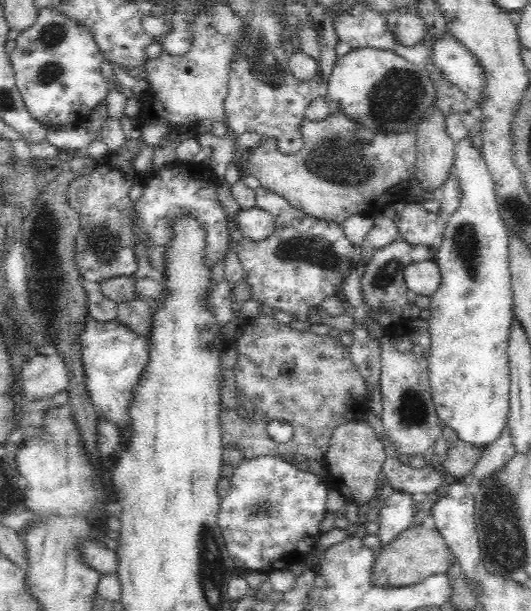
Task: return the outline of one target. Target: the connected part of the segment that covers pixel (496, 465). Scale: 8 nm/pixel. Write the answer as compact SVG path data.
M505 427L498 439L481 453L477 464L473 467L474 482L493 478L495 473L500 473L505 468L515 453L509 427Z

